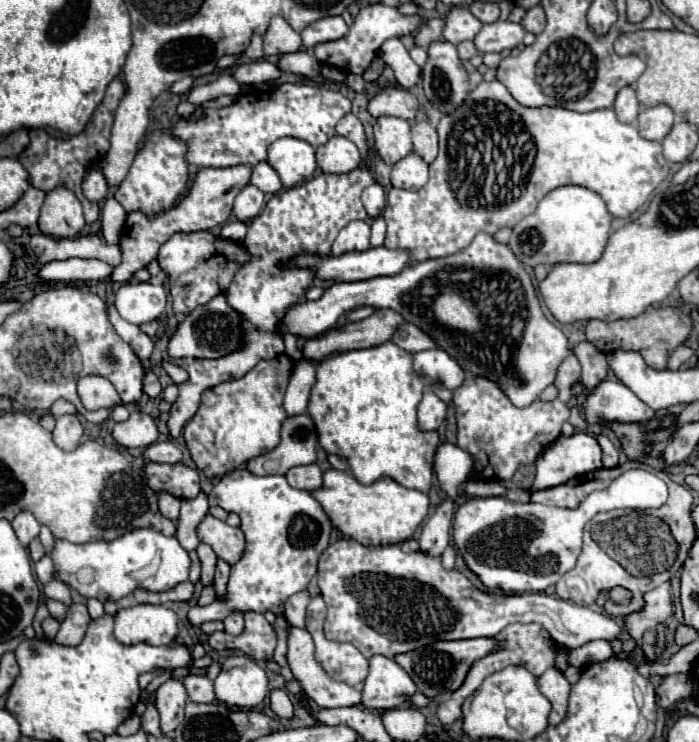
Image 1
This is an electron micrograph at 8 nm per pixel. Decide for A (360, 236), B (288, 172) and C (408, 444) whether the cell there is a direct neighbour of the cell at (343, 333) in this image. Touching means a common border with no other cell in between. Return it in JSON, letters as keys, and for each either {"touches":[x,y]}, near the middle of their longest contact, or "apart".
{"A":"apart","B":"apart","C":{"touches":[356,349]}}

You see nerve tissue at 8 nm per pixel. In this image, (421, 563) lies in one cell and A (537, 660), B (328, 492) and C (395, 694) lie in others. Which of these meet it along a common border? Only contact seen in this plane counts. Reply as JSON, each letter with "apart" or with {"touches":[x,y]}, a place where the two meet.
{"A":{"touches":[529,623]},"B":{"touches":[367,545]},"C":{"touches":[381,655]}}

